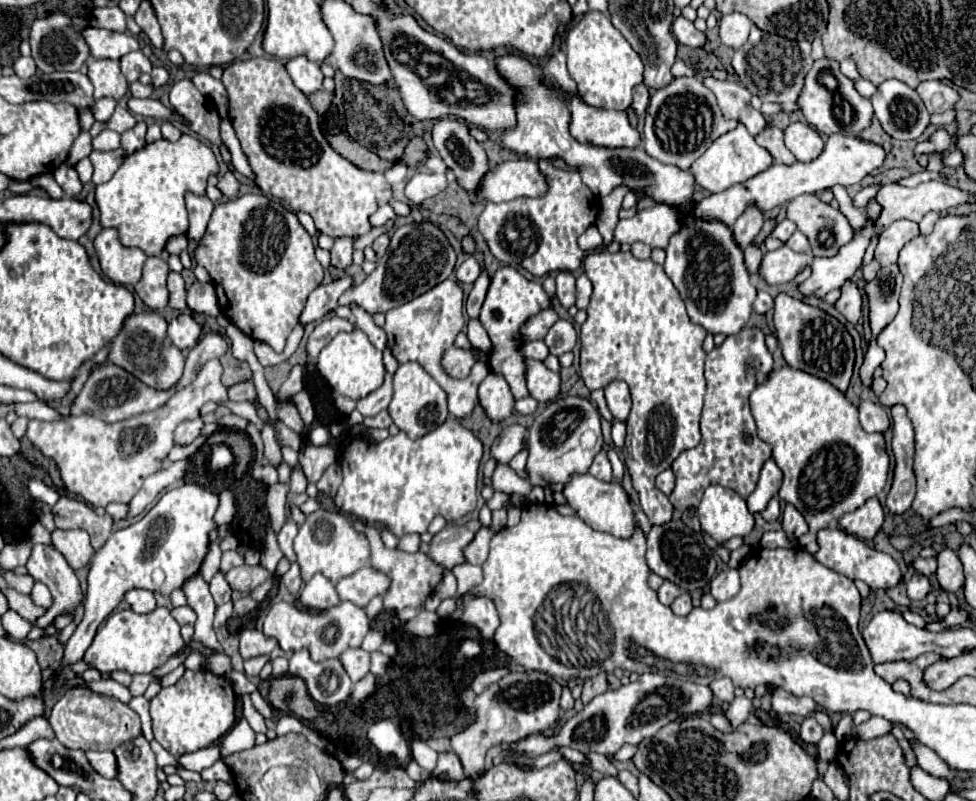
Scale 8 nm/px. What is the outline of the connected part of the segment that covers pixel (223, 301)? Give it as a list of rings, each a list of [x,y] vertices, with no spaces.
[[[242,194],[214,206],[208,228],[194,250],[194,260],[210,274],[220,300],[222,314],[252,340],[268,344],[274,352],[282,352],[288,334],[298,324],[308,294],[322,284],[324,268],[314,256],[314,242],[296,214],[280,202],[268,200],[264,194]]]

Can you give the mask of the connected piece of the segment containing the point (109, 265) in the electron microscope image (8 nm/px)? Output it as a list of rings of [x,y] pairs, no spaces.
[[[104,228],[96,236],[94,246],[100,258],[102,272],[112,282],[130,286],[142,278],[142,266],[148,256],[140,248],[128,248],[120,244],[114,228]]]

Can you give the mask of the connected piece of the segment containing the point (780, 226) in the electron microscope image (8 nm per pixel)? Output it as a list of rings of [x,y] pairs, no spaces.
[[[782,220],[782,222],[778,222],[776,224],[776,228],[774,228],[774,232],[772,232],[772,236],[774,238],[778,238],[778,240],[782,240],[782,242],[786,242],[792,234],[794,234],[794,230],[796,230],[796,224],[792,222],[792,220]]]

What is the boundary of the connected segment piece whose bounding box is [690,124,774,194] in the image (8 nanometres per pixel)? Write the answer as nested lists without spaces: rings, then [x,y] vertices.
[[[738,124],[734,130],[722,134],[718,140],[714,140],[712,146],[690,166],[690,172],[696,176],[698,186],[716,194],[716,192],[732,188],[734,184],[750,180],[752,176],[770,168],[772,162],[774,162],[774,158],[770,156],[770,152],[756,144],[754,136],[750,136],[750,132],[744,128],[744,124]]]

